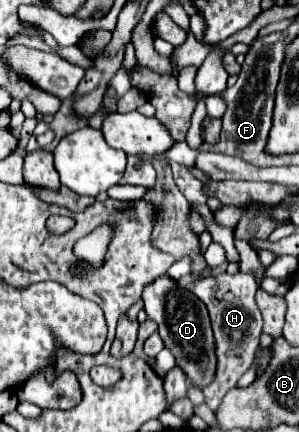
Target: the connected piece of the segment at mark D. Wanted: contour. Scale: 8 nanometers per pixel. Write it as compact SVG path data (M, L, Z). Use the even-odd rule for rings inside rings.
M159 277L151 285L147 285L143 291L143 303L147 317L159 325L159 335L165 347L173 353L177 367L183 369L191 385L193 387L209 385L209 381L213 381L215 377L217 357L215 357L215 337L207 315L207 307L193 293L187 293L169 277ZM167 299L169 299L169 315L167 315Z

